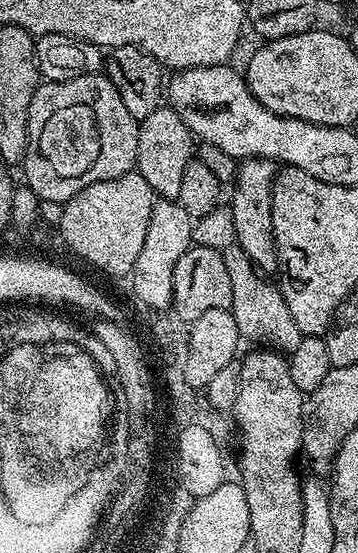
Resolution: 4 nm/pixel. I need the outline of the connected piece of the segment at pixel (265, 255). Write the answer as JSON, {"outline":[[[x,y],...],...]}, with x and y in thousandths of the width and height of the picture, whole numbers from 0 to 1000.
{"outline":[[[701,284],[665,297],[662,320],[645,333],[645,344],[651,344],[645,376],[656,389],[659,443],[690,458],[690,465],[709,483],[740,497],[777,492],[774,441],[768,439],[768,418],[757,403],[763,327],[777,311],[779,300],[771,291],[749,291],[732,284]]]}

